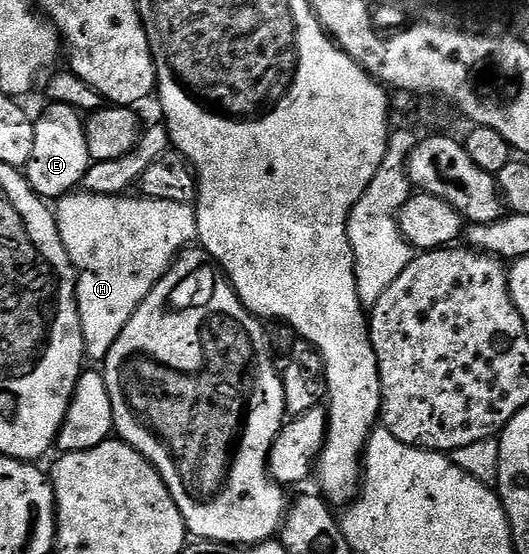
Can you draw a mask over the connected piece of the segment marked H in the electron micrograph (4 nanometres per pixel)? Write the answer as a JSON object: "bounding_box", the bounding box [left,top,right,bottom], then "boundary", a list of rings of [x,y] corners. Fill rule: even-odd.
{"bounding_box":[55,189,197,361],"boundary":[[[81,189],[76,193],[64,195],[61,199],[56,200],[55,214],[57,217],[57,228],[59,229],[59,237],[63,241],[63,245],[67,249],[67,253],[71,257],[73,267],[77,272],[77,308],[79,309],[79,321],[83,329],[83,337],[85,338],[85,353],[90,360],[97,359],[103,361],[107,357],[107,353],[111,353],[111,345],[115,345],[115,341],[119,341],[119,333],[123,333],[123,329],[127,325],[127,321],[131,321],[133,314],[139,309],[139,305],[151,293],[151,289],[166,275],[169,268],[173,266],[174,259],[185,250],[186,247],[196,244],[197,238],[197,212],[194,204],[180,203],[179,201],[167,201],[166,199],[146,199],[144,197],[136,197],[132,199],[132,194],[123,195],[92,195],[91,192]]]}

